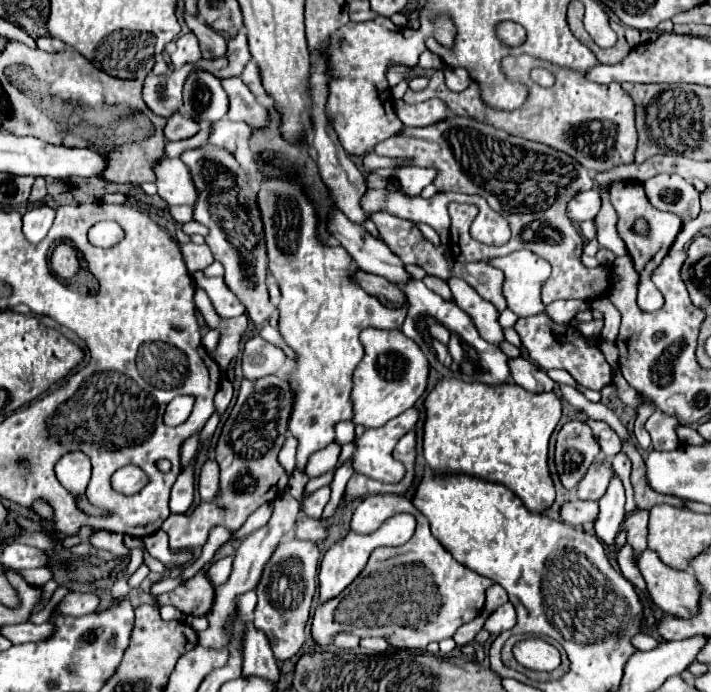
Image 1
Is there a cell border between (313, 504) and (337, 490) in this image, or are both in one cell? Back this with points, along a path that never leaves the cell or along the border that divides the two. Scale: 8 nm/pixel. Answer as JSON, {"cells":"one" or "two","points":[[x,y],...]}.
{"cells":"two","points":[[319,517],[322,516],[323,511],[330,500],[331,489],[329,487]]}

